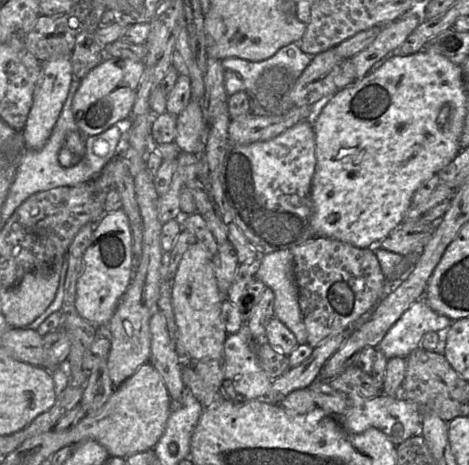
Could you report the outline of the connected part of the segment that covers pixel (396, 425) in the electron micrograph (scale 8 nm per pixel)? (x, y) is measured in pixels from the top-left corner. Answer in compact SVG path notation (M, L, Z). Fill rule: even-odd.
M339 376L330 380L329 383L334 390L343 392L349 397L349 408L342 416L338 417L342 426L348 431L363 433L369 428L376 428L384 433L395 446L412 436L421 435L422 414L416 404L385 394L380 394L371 399L364 398Z

